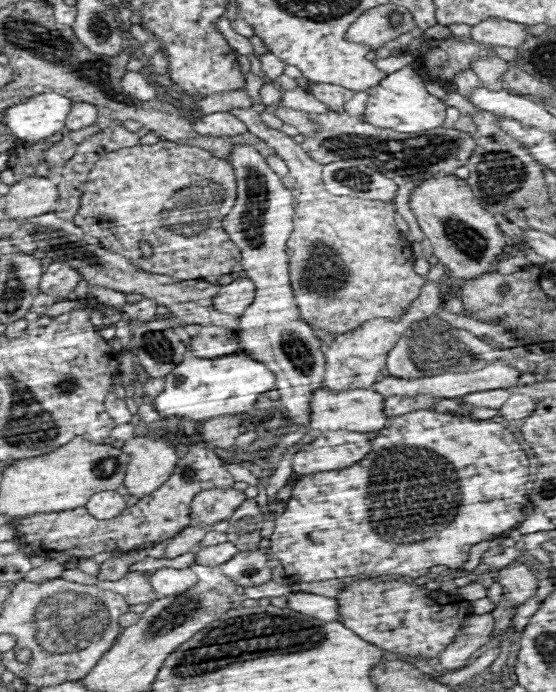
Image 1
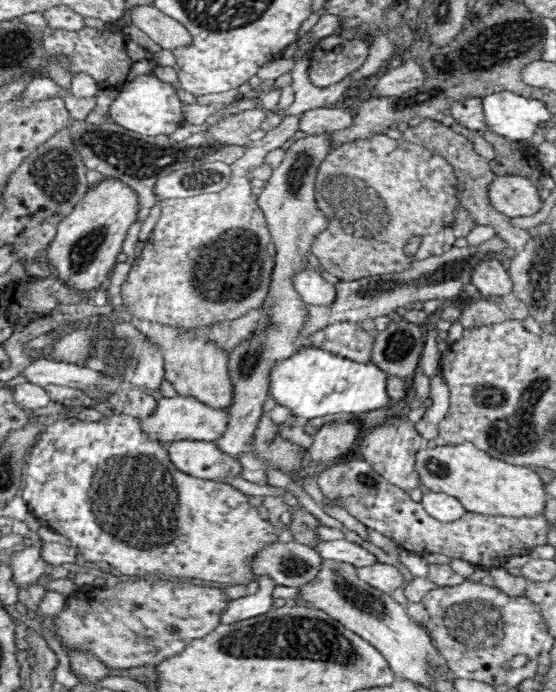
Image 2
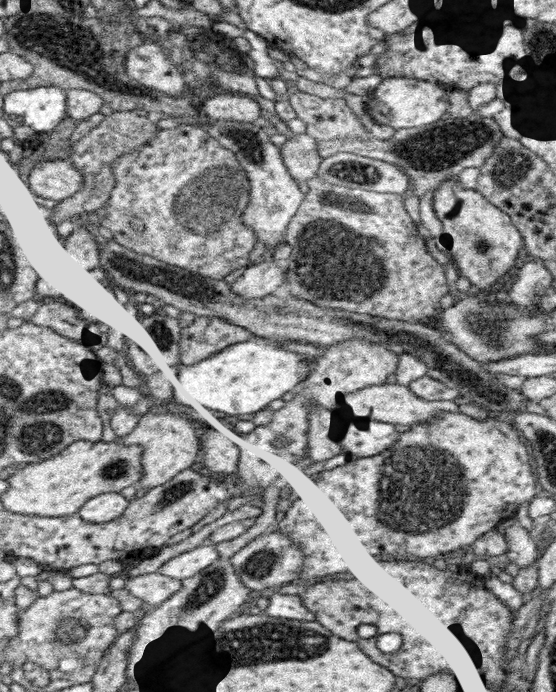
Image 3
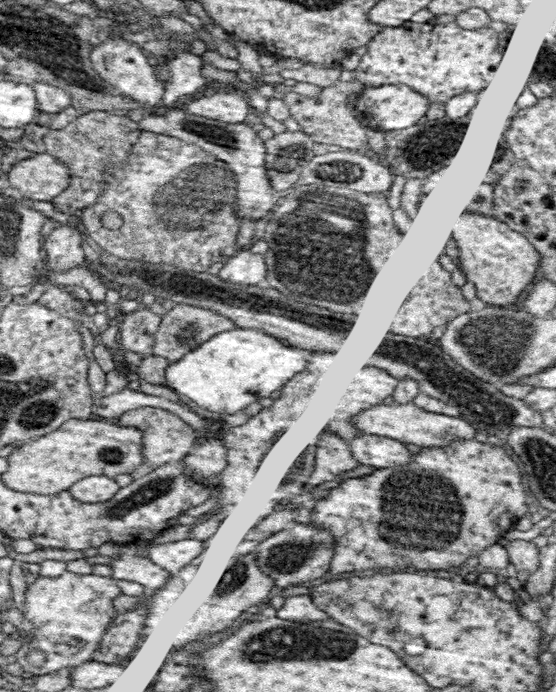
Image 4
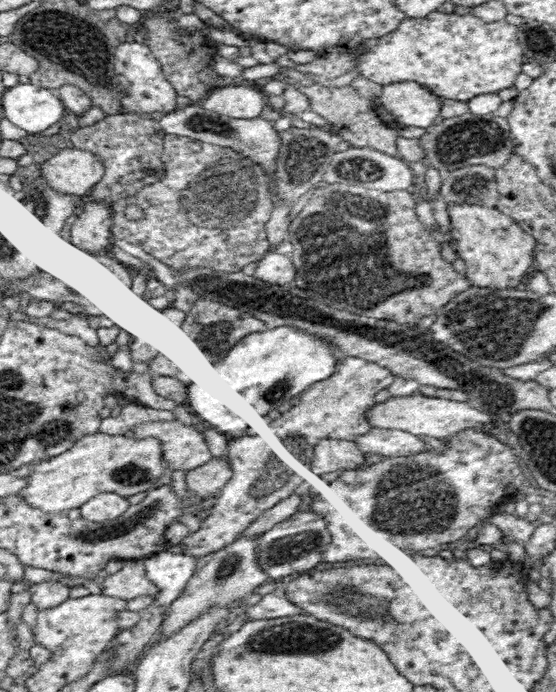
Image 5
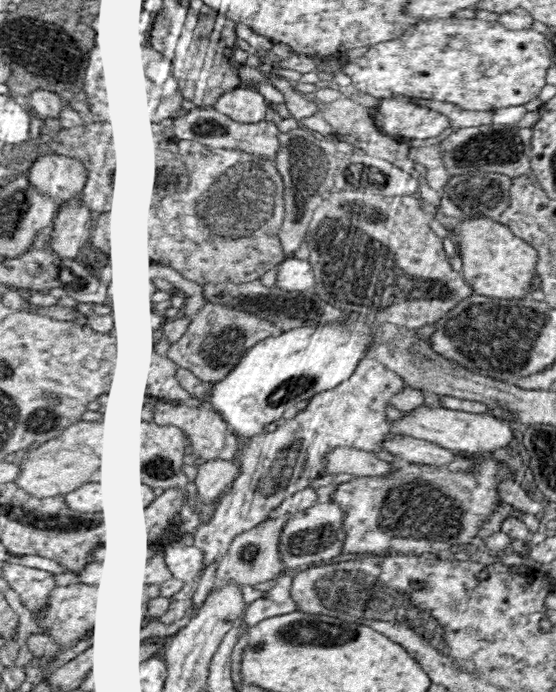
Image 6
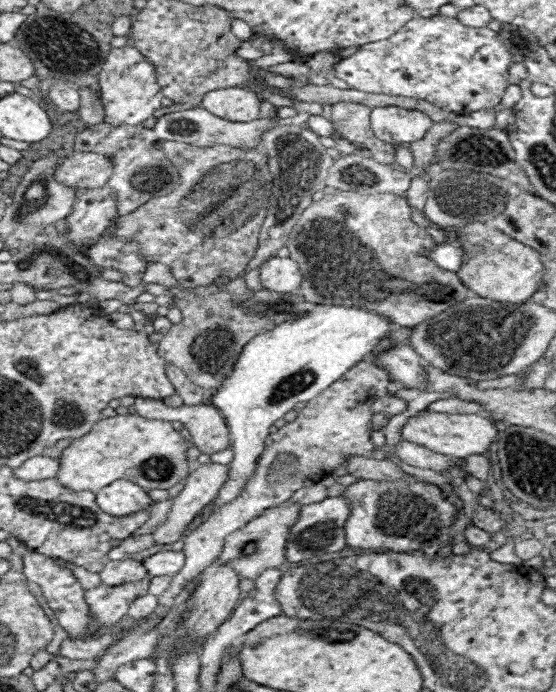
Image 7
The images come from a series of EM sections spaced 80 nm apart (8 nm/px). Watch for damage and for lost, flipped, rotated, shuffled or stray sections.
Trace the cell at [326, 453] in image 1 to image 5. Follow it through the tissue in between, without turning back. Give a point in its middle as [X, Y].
[389, 443]

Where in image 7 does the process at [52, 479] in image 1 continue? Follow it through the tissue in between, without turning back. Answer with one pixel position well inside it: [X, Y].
[150, 453]

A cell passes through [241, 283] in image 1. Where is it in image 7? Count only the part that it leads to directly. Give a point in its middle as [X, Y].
[281, 275]

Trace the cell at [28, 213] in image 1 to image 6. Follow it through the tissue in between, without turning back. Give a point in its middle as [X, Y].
[58, 176]

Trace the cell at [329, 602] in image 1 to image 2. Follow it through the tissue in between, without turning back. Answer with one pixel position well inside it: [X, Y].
[239, 609]

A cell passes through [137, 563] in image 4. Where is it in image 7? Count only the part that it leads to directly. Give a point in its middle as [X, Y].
[126, 571]

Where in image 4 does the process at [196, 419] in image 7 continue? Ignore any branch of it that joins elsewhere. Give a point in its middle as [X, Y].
[167, 439]

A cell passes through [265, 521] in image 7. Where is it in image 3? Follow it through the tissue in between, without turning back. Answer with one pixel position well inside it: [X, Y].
[206, 599]

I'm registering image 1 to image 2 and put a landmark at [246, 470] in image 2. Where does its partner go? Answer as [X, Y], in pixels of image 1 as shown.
[300, 460]

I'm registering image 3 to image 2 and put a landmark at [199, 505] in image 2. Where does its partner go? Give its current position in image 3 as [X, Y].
[355, 485]

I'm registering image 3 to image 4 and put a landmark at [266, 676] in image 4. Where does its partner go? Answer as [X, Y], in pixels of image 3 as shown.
[248, 677]

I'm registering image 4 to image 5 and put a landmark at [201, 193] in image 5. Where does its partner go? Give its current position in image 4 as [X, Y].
[178, 195]

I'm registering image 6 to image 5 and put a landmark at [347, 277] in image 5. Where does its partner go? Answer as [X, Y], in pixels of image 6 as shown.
[359, 282]

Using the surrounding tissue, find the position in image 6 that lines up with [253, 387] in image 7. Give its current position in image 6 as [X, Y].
[260, 387]

